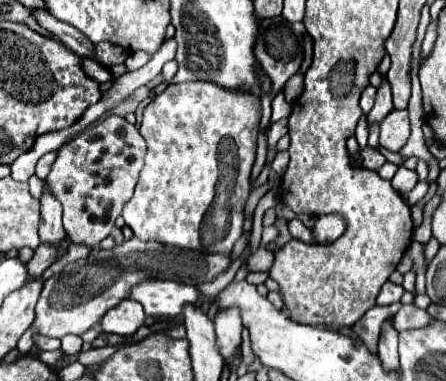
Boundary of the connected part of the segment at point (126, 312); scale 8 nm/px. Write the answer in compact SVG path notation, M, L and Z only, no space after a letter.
M126 299L118 303L116 307L108 309L108 313L102 317L100 325L104 333L118 333L118 335L132 335L144 321L144 309L138 301Z

